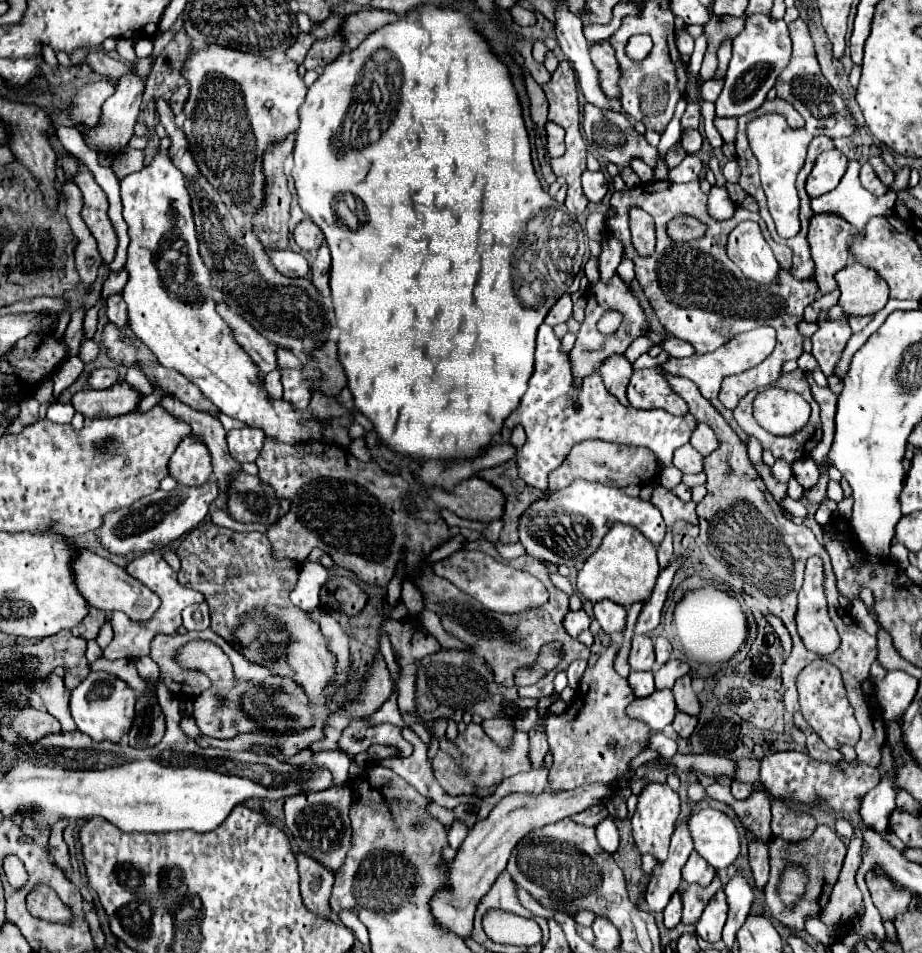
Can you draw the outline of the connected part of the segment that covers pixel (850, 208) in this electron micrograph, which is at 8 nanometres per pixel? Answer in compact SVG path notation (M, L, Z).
M851 160L847 172L843 174L839 186L823 196L811 198L813 212L835 212L843 216L855 232L861 232L869 218L879 214L893 214L897 192L887 192L885 196L873 196L859 181L861 164Z

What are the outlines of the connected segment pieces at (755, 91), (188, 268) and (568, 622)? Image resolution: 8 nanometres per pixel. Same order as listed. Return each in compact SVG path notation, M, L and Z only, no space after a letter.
M753 14L747 16L745 28L733 38L733 58L725 74L723 92L717 98L717 116L743 116L757 110L767 92L775 86L777 76L787 68L791 54L791 38L785 20Z
M169 137L161 140L157 156L143 166L139 172L129 174L121 180L121 202L123 202L123 218L129 226L129 282L123 288L123 300L129 308L129 324L135 336L151 348L157 360L181 372L187 380L197 384L201 392L227 416L245 422L247 426L261 428L267 438L277 438L285 444L301 444L315 442L321 438L321 424L309 412L295 412L293 406L285 400L267 398L265 388L257 382L257 366L255 362L235 344L229 326L215 312L215 298L209 294L209 270L205 268L199 256L199 244L195 236L193 212L189 206L189 192L185 188L185 178L173 160L169 158Z
M577 610L577 612L569 612L565 618L563 618L563 626L565 630L577 638L579 642L583 642L585 646L591 648L593 644L593 638L591 638L591 632L589 632L589 616L585 614L585 610Z

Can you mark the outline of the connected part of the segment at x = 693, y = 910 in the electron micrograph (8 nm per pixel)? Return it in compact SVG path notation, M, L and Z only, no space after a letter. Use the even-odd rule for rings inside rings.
M715 878L709 888L701 888L701 886L687 886L685 892L681 894L681 900L683 900L683 918L681 922L683 924L695 924L699 920L699 916L703 914L705 906L709 904L709 900L713 898L713 894L721 888L721 882L719 878Z

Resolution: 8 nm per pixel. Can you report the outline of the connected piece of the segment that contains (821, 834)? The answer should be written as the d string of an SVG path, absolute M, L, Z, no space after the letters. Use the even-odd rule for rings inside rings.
M817 826L813 836L807 840L801 840L801 842L783 842L781 838L773 838L769 844L769 854L771 854L771 876L763 890L769 914L775 920L779 920L795 930L803 930L805 916L819 914L827 906L831 888L835 886L839 870L843 866L847 846L835 834L835 830L831 830L829 826ZM785 862L805 862L805 866L809 866L809 890L805 890L805 898L801 898L801 902L797 906L793 906L793 910L789 910L789 906L785 906L785 902L781 902L781 898L777 894L777 882L781 882L781 870L785 870Z

